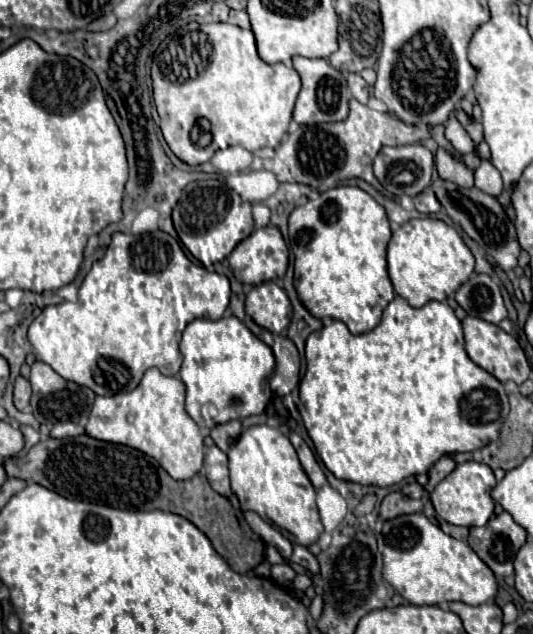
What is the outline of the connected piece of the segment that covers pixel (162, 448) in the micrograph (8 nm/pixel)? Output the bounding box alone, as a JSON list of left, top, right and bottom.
[85,368,203,480]

